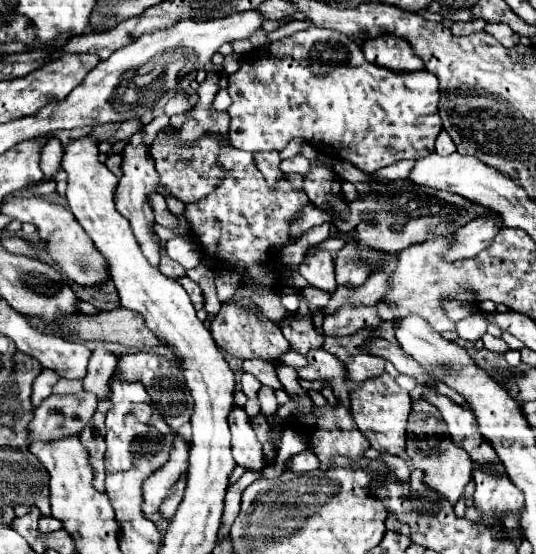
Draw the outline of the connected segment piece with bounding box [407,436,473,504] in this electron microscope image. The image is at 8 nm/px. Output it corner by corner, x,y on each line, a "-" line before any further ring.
409,436
407,440
407,456
413,462
413,468
423,472
423,482
427,484
427,488
431,488
433,492
441,494
445,500
449,500
451,504
457,504
459,498
463,496
465,486
471,480
473,474
473,462
469,458
469,454
465,450
461,450
459,446
455,446
455,442
451,442
449,438
441,438
441,440
431,440
435,446
431,450
431,454
423,456
423,452
417,448
417,438

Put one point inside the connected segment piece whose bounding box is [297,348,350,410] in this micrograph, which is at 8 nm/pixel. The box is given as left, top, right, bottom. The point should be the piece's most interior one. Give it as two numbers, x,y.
320,365

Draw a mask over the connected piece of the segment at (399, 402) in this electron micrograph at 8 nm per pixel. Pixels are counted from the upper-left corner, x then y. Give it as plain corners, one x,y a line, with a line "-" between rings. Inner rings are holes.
387,374
377,380
369,380
361,390
351,394
351,414
357,424
357,430
363,432
377,452
387,452
395,456
405,456
405,426
411,412
411,396
407,390
399,388
-
379,442
379,444
377,444

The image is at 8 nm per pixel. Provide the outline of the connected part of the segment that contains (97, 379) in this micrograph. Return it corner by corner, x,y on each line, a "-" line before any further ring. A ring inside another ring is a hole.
103,346
93,350
93,356
89,360
89,372
83,380
85,392
91,392
97,396
97,400
107,400
109,398
109,380
115,372
117,366
117,356
105,350

